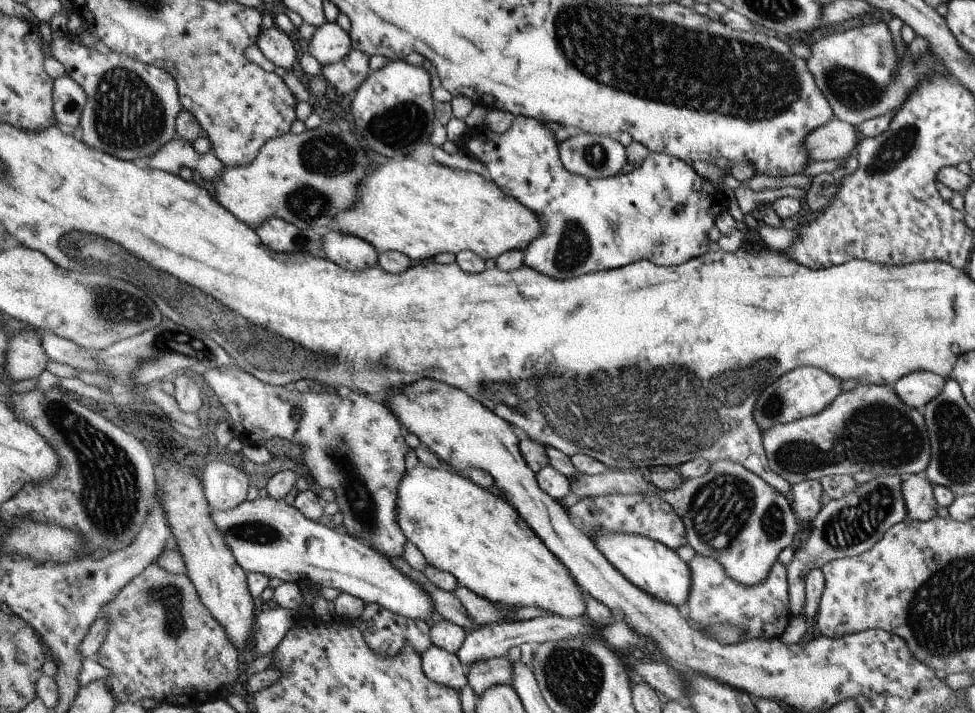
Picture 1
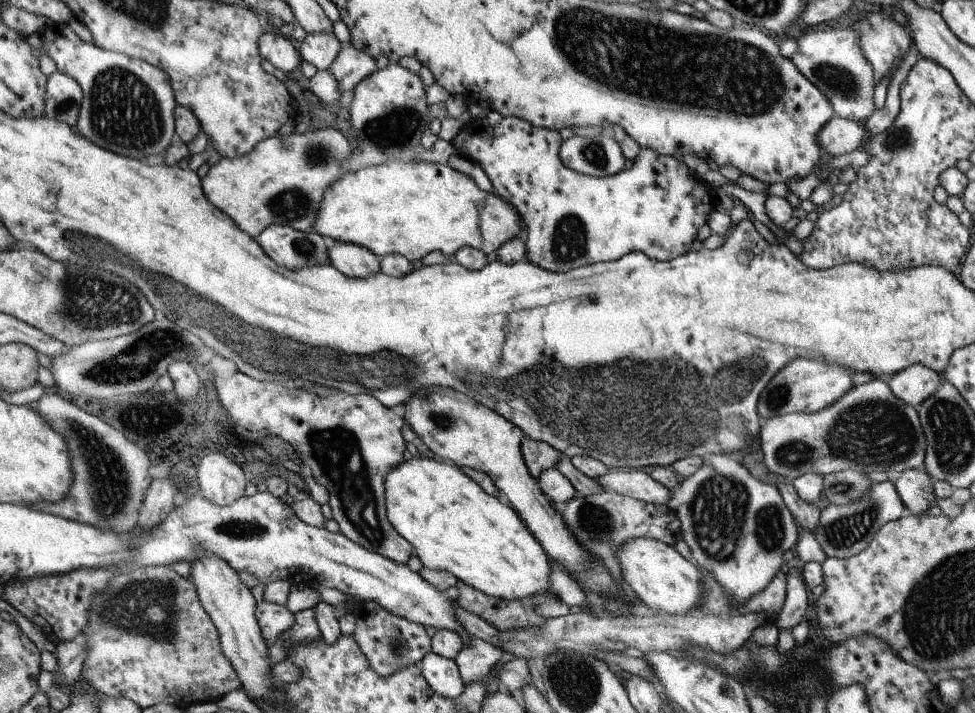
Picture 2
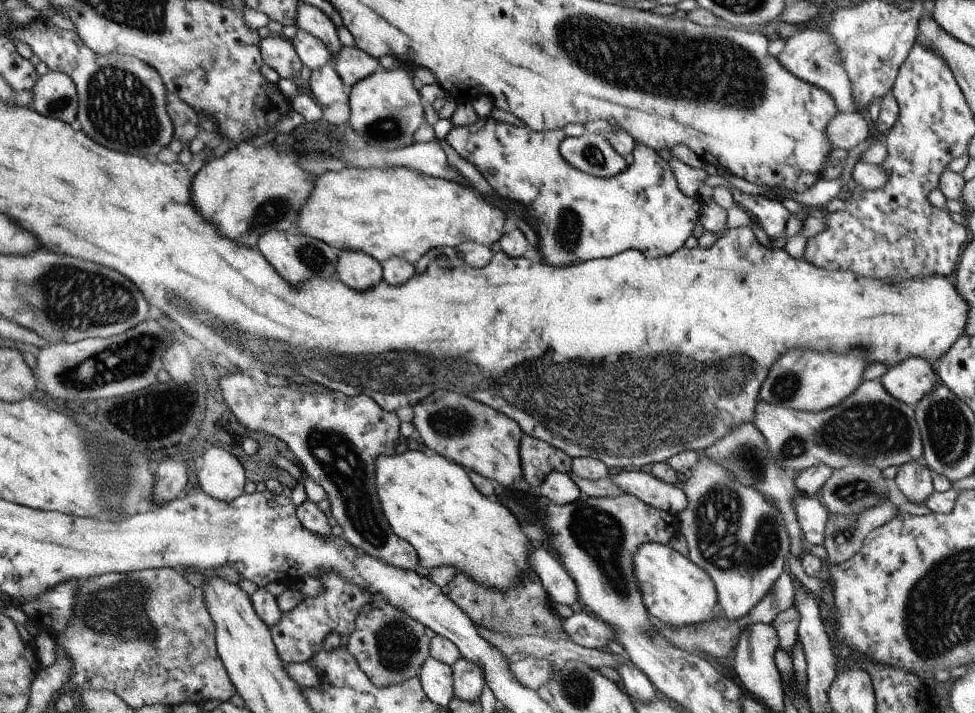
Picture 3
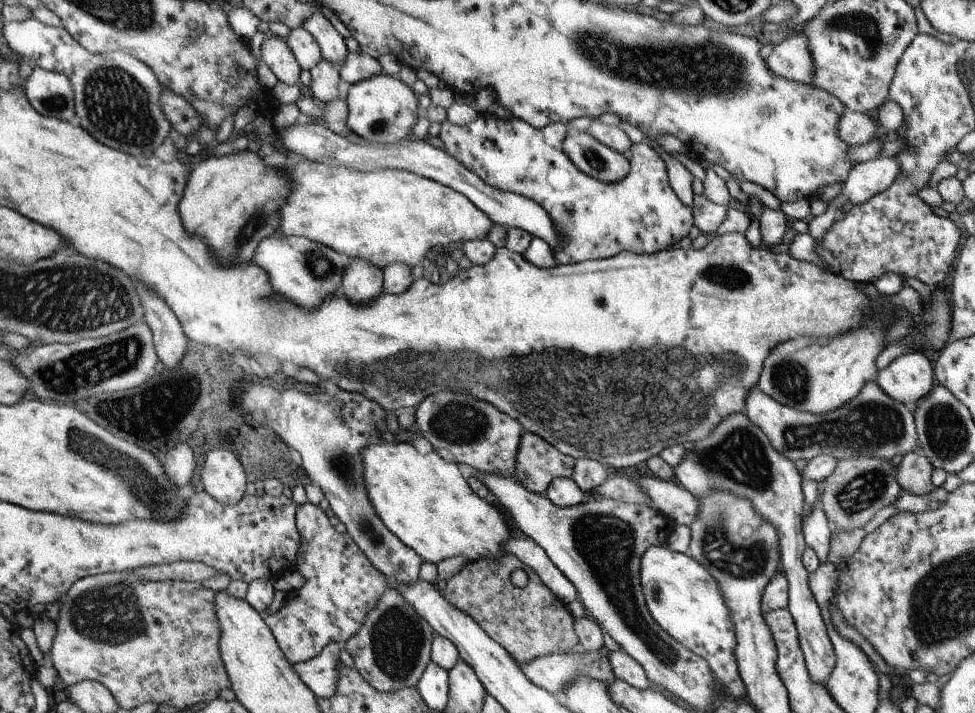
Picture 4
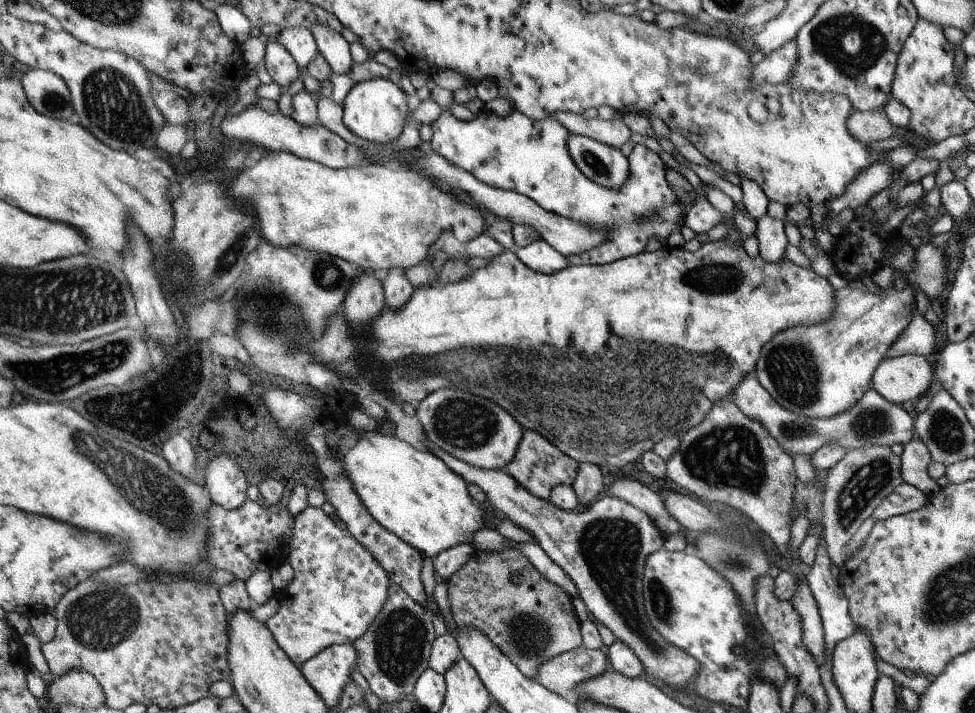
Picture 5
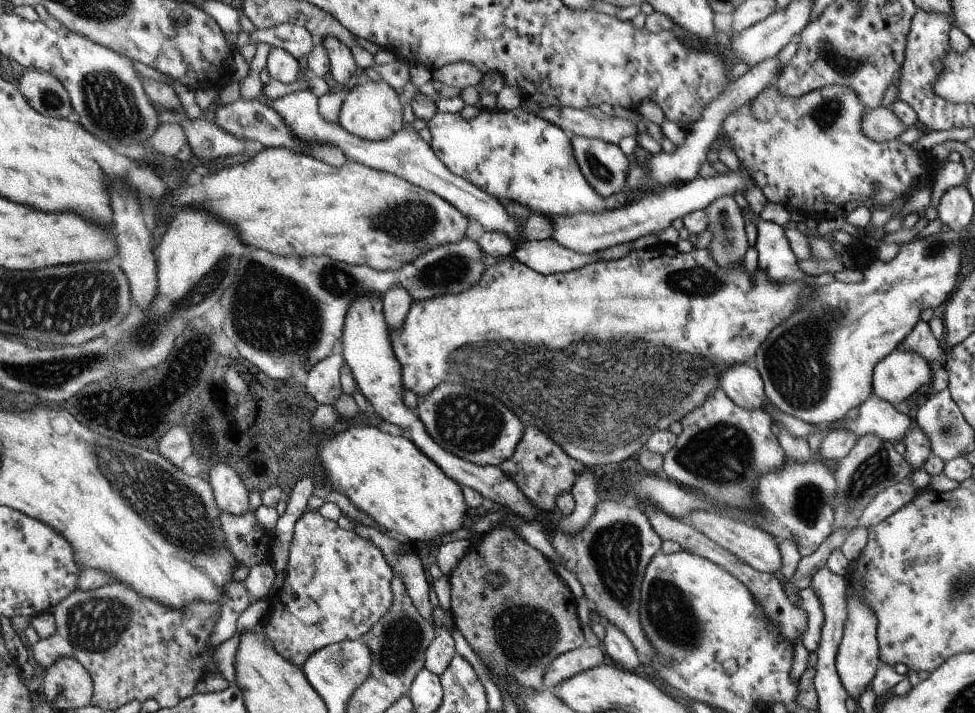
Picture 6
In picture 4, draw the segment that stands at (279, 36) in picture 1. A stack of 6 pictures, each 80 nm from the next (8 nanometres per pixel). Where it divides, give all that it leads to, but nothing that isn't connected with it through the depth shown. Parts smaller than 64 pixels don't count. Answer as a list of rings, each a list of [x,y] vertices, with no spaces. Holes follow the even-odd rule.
[[[268,35],[261,48],[261,56],[280,82],[298,84],[302,68],[285,38]]]

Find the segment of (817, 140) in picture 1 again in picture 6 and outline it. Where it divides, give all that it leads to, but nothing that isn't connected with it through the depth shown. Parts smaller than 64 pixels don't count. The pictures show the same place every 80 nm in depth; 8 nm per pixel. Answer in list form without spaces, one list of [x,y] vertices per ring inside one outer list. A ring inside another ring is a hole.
[[[877,106],[864,113],[861,129],[864,136],[881,143],[894,141],[907,127],[888,107]]]

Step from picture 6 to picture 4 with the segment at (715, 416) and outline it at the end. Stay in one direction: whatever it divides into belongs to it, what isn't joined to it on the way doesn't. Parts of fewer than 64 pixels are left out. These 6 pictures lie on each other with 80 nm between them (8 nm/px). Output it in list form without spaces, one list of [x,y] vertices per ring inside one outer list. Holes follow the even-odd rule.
[[[736,413],[721,421],[717,428],[706,438],[686,446],[687,455],[682,461],[680,467],[677,467],[678,484],[687,488],[696,498],[707,495],[714,489],[726,489],[727,491],[736,493],[742,498],[747,498],[752,501],[755,511],[766,517],[778,531],[780,548],[781,548],[781,563],[783,573],[789,582],[789,605],[787,608],[792,613],[795,620],[795,625],[799,634],[799,643],[805,658],[806,668],[808,669],[810,678],[819,685],[825,684],[829,676],[834,670],[837,656],[835,655],[834,647],[828,637],[828,630],[824,625],[822,612],[808,587],[809,572],[803,565],[803,552],[806,544],[802,532],[803,518],[801,517],[804,506],[804,494],[801,487],[801,474],[798,473],[796,466],[791,460],[782,456],[774,450],[770,440],[755,424],[750,422],[750,419],[744,413]]]

